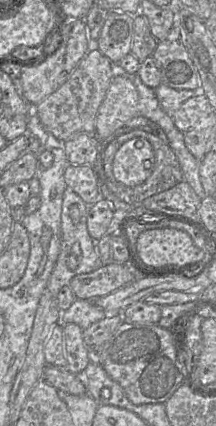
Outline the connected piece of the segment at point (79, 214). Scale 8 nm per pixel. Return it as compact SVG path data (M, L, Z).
M67 188L62 197L62 241L58 261L51 273L46 287L55 298L61 288L69 286L72 278L97 270L103 265L98 254L97 239L90 236L87 229L87 214L91 204L86 203L78 194Z

